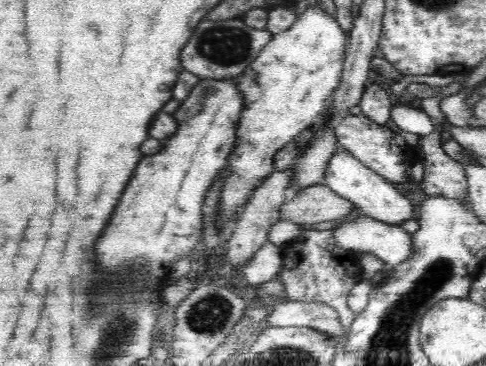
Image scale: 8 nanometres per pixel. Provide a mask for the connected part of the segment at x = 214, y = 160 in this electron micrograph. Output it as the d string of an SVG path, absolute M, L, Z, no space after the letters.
M204 79L194 87L194 93L188 95L188 99L180 105L174 113L174 117L180 123L180 129L174 137L168 139L168 143L162 147L160 153L144 157L138 163L138 169L134 171L134 179L128 183L110 225L106 227L104 235L96 243L96 253L100 265L110 271L122 271L122 269L138 269L146 265L146 269L158 279L158 285L164 285L165 277L169 273L174 261L187 257L193 257L193 251L204 235L203 229L203 201L210 190L210 183L226 171L227 159L230 149L235 144L238 117L244 107L242 94L237 88L234 79L228 81L214 81Z

